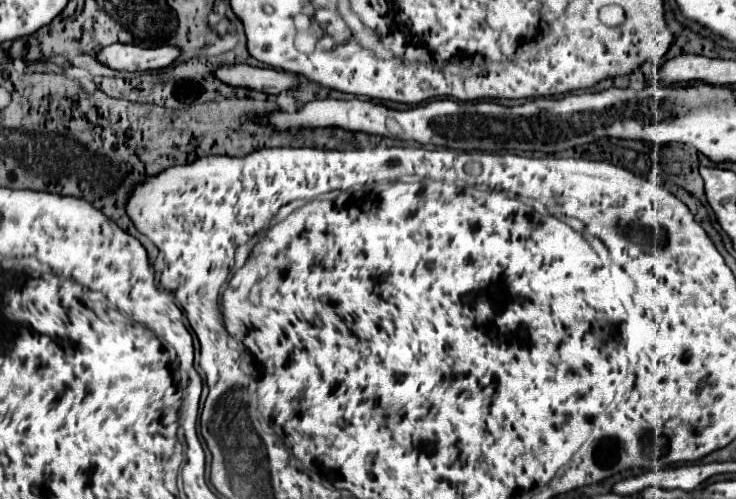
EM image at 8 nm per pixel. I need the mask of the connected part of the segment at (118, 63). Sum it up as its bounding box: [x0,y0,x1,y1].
[98,44,182,70]

